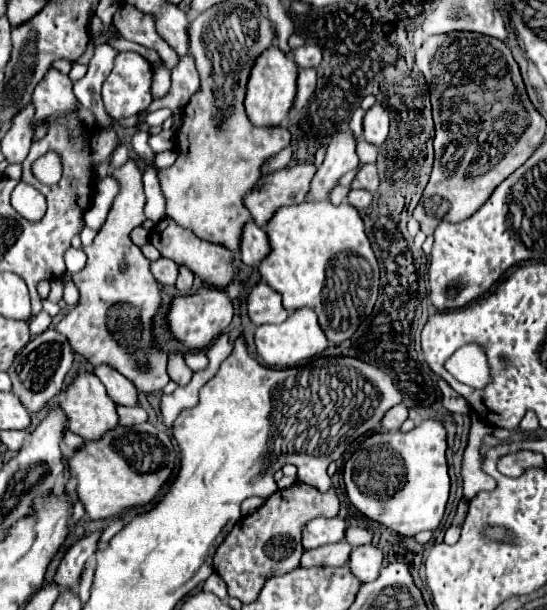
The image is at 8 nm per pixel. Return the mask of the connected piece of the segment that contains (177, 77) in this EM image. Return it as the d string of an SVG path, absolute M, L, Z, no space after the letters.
M190 54L186 56L180 56L178 64L172 68L172 88L170 92L160 98L160 100L154 100L150 106L146 109L146 112L142 112L144 116L158 110L158 108L170 108L174 114L180 114L184 110L184 106L188 104L190 96L198 90L198 72L194 68L194 60Z

